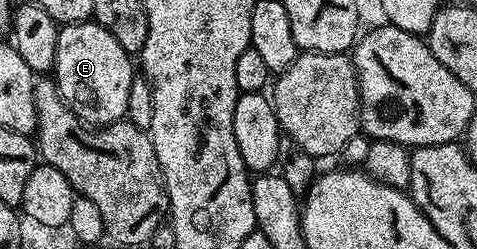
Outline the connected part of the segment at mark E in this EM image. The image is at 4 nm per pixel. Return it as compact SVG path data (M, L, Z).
M96 21L71 22L58 31L56 60L52 77L67 108L87 127L110 126L126 118L128 92L136 76L132 56L116 44L112 32L100 28Z

